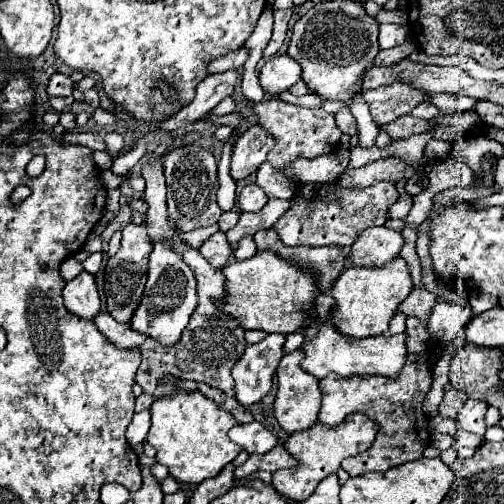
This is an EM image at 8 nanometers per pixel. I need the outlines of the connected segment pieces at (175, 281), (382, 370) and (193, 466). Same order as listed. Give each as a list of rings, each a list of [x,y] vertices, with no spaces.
[[[155,243],[149,255],[149,279],[145,285],[143,301],[131,319],[131,329],[161,341],[163,345],[177,343],[181,337],[181,331],[187,327],[189,317],[197,307],[195,285],[197,283],[195,283],[193,271],[183,263],[181,255],[173,253],[171,247],[165,243]]]
[[[331,319],[321,325],[317,337],[313,341],[303,343],[305,359],[301,361],[301,367],[315,375],[317,379],[323,379],[331,373],[339,377],[355,377],[355,375],[383,375],[383,377],[397,377],[407,361],[407,345],[405,345],[405,333],[401,335],[377,335],[369,339],[351,339],[337,333]]]
[[[177,389],[171,395],[159,397],[151,405],[151,429],[147,443],[157,449],[157,461],[165,465],[179,483],[201,483],[231,463],[243,449],[227,437],[227,431],[237,425],[235,417],[199,391]]]

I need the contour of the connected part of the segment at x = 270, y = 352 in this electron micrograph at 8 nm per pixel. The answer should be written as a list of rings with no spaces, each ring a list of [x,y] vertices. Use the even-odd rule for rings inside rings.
[[[267,335],[263,341],[249,345],[233,367],[235,397],[243,407],[259,403],[273,389],[273,375],[283,357],[285,335]]]

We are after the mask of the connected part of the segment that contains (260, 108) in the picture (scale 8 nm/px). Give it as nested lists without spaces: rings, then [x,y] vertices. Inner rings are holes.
[[[271,99],[271,101],[253,103],[253,113],[257,115],[259,125],[271,131],[273,137],[277,139],[275,149],[267,157],[273,169],[283,167],[287,161],[291,161],[297,155],[315,157],[315,155],[331,153],[339,145],[339,139],[343,135],[341,129],[335,125],[333,115],[323,109],[309,109],[309,107],[299,107],[299,105],[281,101],[281,99]]]

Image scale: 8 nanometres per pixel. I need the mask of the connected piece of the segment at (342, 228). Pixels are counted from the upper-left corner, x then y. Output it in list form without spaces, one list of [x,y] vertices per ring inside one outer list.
[[[389,181],[377,183],[365,191],[343,191],[343,195],[335,195],[329,189],[334,183],[307,183],[296,188],[291,199],[291,209],[279,219],[279,223],[275,223],[275,229],[279,231],[279,237],[285,245],[305,245],[305,247],[323,247],[323,245],[331,245],[331,247],[351,247],[351,243],[355,243],[355,239],[367,229],[367,227],[379,227],[387,221],[387,209],[395,203],[395,185],[391,185]]]

